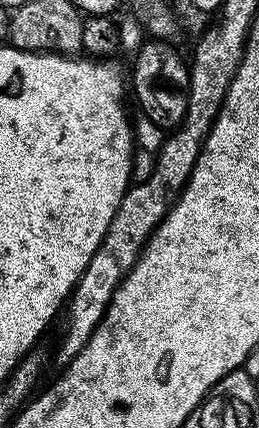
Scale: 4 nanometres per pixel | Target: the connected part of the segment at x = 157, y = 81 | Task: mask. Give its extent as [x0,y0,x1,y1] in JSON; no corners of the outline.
[132,39,189,131]

